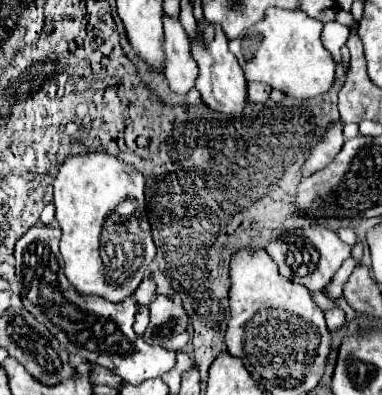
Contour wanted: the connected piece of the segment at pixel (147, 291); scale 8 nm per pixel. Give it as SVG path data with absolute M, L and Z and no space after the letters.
M145 275L145 277L143 277L143 281L141 281L141 285L137 287L137 291L135 291L135 295L133 295L133 297L137 299L137 303L139 303L139 305L149 307L149 305L151 305L151 301L155 299L155 281L153 281L149 275Z

